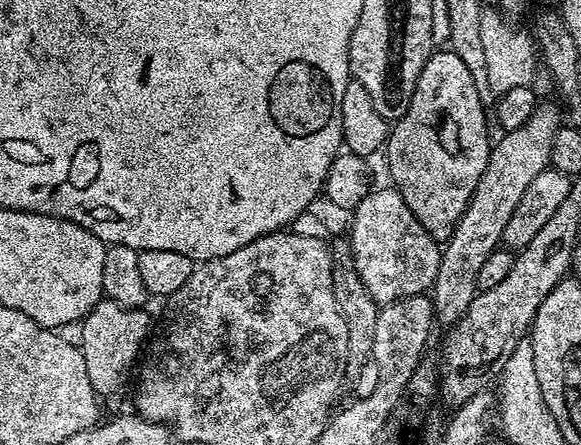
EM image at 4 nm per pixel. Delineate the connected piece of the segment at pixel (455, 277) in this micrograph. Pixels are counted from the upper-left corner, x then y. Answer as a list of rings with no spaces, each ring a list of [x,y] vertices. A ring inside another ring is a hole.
[[[546,100],[535,106],[532,116],[528,116],[520,128],[505,131],[501,135],[503,138],[491,145],[484,176],[480,176],[480,184],[476,184],[476,192],[464,216],[458,221],[454,235],[445,243],[432,287],[435,315],[439,319],[442,317],[446,324],[453,324],[465,315],[479,292],[476,276],[480,276],[484,260],[488,260],[492,251],[499,249],[502,233],[528,184],[550,166],[552,140],[556,140],[558,127],[564,122],[563,111],[558,111],[551,102]]]

